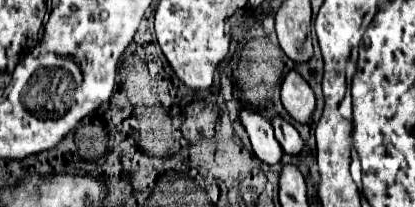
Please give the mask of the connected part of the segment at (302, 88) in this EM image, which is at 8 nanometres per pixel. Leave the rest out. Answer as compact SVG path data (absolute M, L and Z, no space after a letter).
M289 71L285 75L281 83L281 103L297 123L309 123L315 111L315 93L297 71Z

